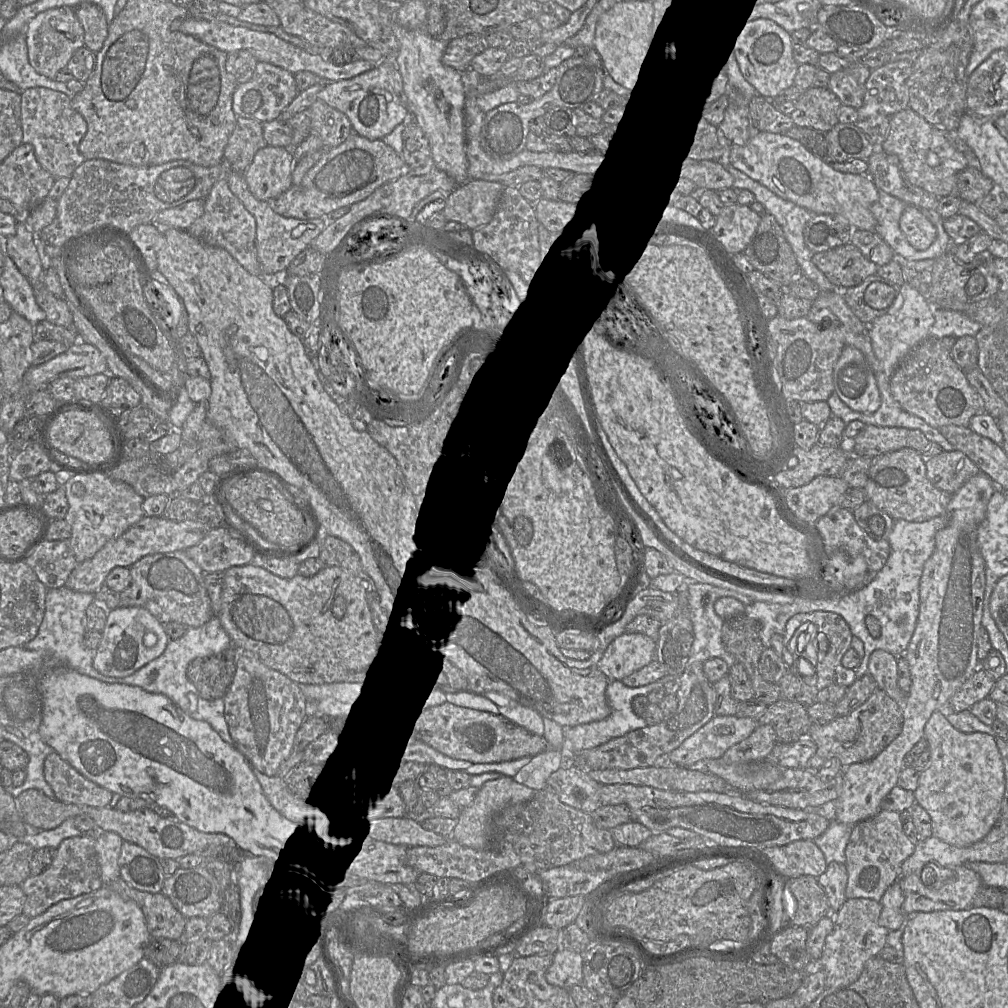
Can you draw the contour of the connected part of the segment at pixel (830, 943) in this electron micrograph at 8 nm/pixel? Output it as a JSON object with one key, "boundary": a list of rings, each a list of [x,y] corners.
{"boundary":[[[866,898],[846,899],[845,903],[834,914],[834,929],[826,937],[822,956],[816,967],[826,974],[826,988],[837,988],[854,983],[867,963],[878,956],[886,946],[889,930],[879,924],[882,910],[881,902]]]}

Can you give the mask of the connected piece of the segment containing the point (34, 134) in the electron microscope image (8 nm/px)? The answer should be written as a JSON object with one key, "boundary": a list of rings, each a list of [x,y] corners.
{"boundary":[[[45,87],[28,88],[20,92],[22,141],[33,146],[40,165],[55,179],[71,178],[75,169],[86,159],[79,150],[79,144],[86,134],[87,123],[83,116],[71,106],[71,99],[64,93]]]}

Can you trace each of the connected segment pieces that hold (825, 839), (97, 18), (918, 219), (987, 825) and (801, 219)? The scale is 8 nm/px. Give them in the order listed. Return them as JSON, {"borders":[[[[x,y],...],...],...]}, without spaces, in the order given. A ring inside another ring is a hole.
{"borders":[[[[830,820],[826,831],[813,841],[823,852],[826,863],[838,862],[845,864],[845,850],[852,834],[853,826]]],[[[81,3],[74,8],[84,30],[84,46],[97,53],[101,50],[108,33],[108,23],[102,9],[91,3]]],[[[907,205],[900,218],[900,229],[916,250],[929,248],[937,237],[935,225],[913,205]]],[[[946,708],[934,711],[924,728],[930,760],[919,773],[915,804],[929,814],[933,835],[957,847],[983,839],[997,823],[1005,791],[1004,765],[996,736],[963,733],[946,718]]],[[[721,147],[721,157],[719,163],[721,163],[725,167],[725,169],[733,176],[732,187],[735,189],[747,189],[751,191],[755,196],[755,200],[760,202],[764,206],[765,211],[775,217],[775,219],[783,229],[784,235],[796,256],[797,262],[801,269],[801,273],[804,276],[815,282],[821,292],[839,290],[827,279],[827,277],[817,268],[817,266],[814,265],[814,263],[812,262],[812,256],[814,253],[809,250],[804,242],[804,228],[806,224],[810,221],[810,219],[812,219],[816,214],[789,200],[781,198],[761,183],[753,180],[745,173],[734,168],[729,161],[729,152],[729,149],[724,149]]]]}

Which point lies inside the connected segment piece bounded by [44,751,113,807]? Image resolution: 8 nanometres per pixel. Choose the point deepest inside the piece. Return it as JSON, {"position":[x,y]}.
{"position":[69,786]}

